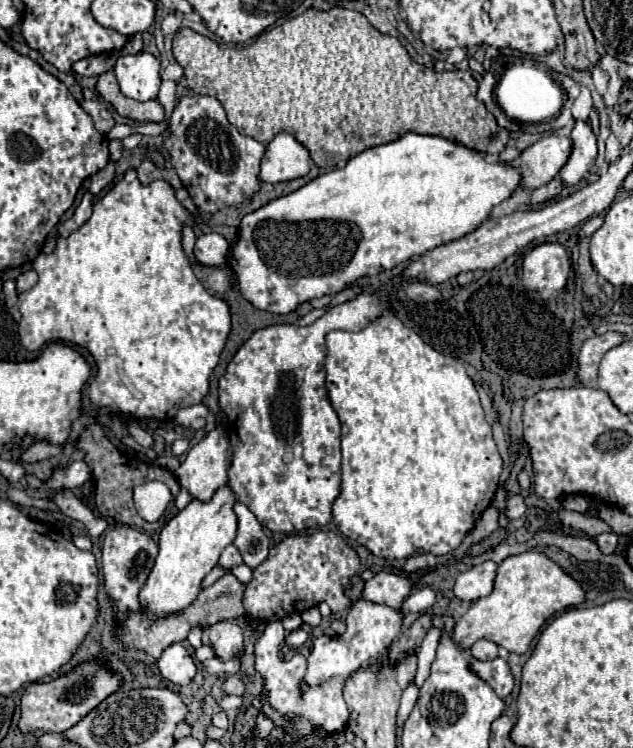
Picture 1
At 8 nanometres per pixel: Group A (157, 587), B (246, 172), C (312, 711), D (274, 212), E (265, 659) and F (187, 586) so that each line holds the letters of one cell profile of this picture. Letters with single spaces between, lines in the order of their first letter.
A F
B
C E
D

